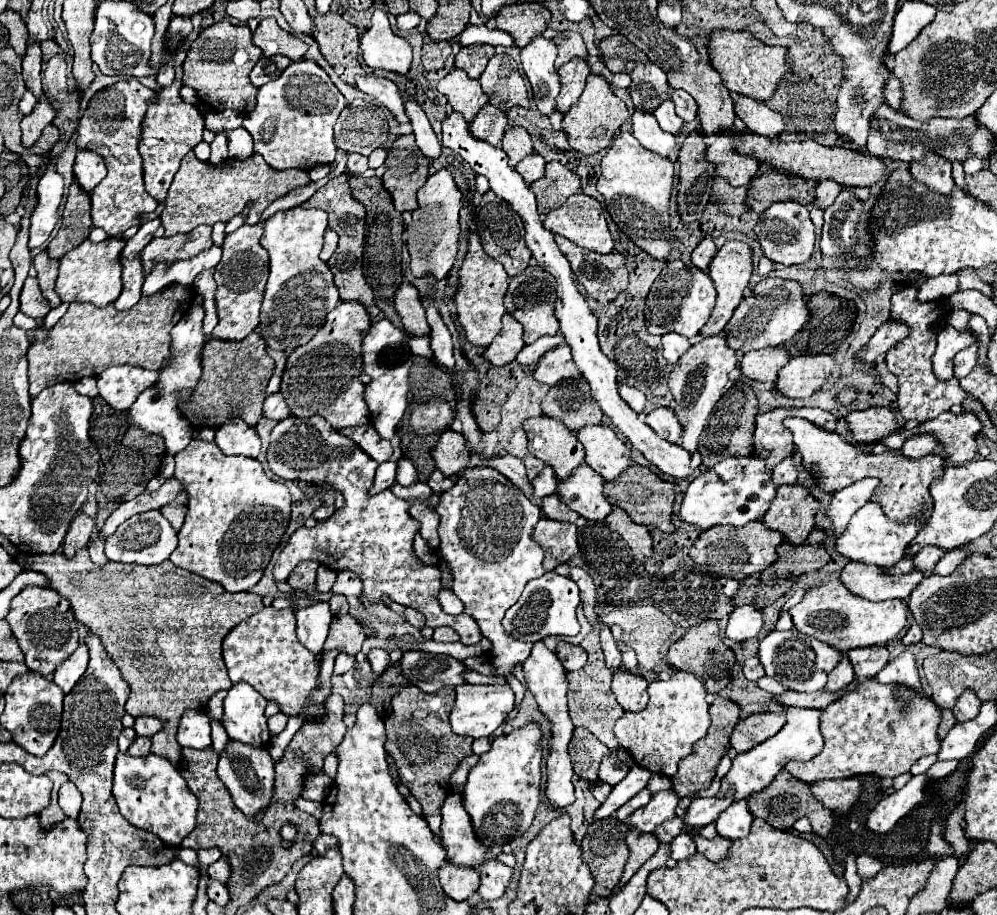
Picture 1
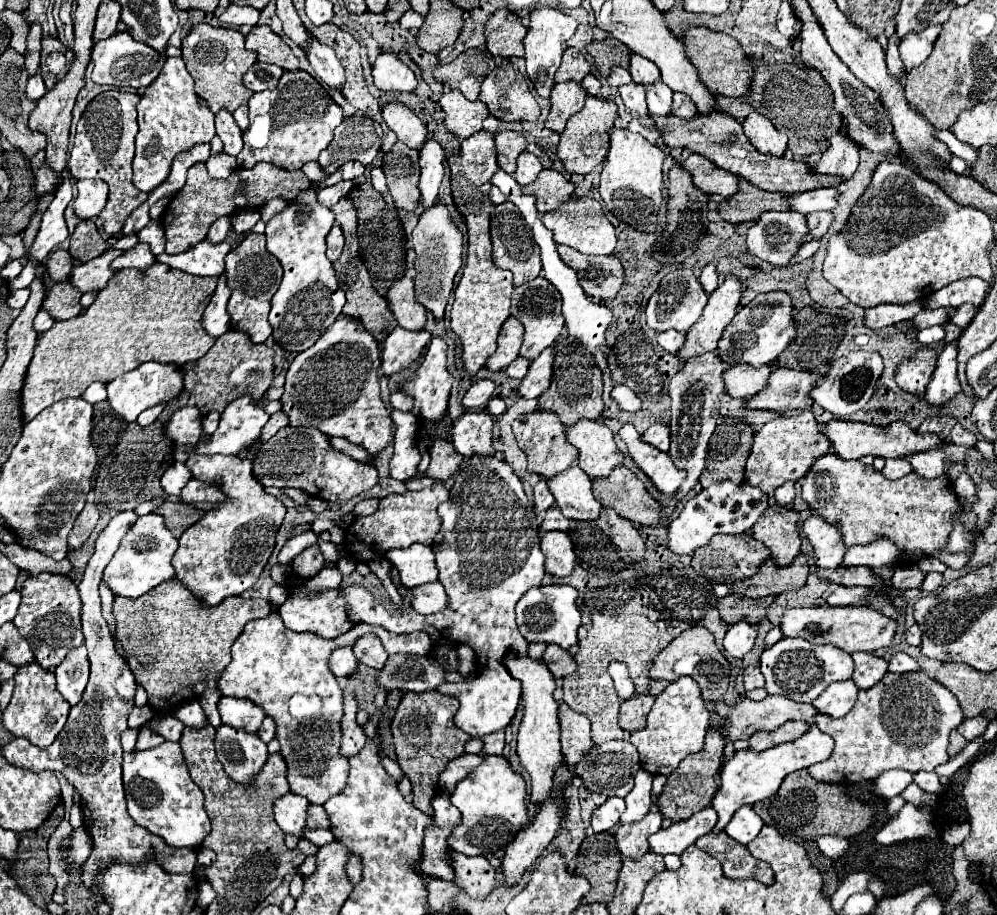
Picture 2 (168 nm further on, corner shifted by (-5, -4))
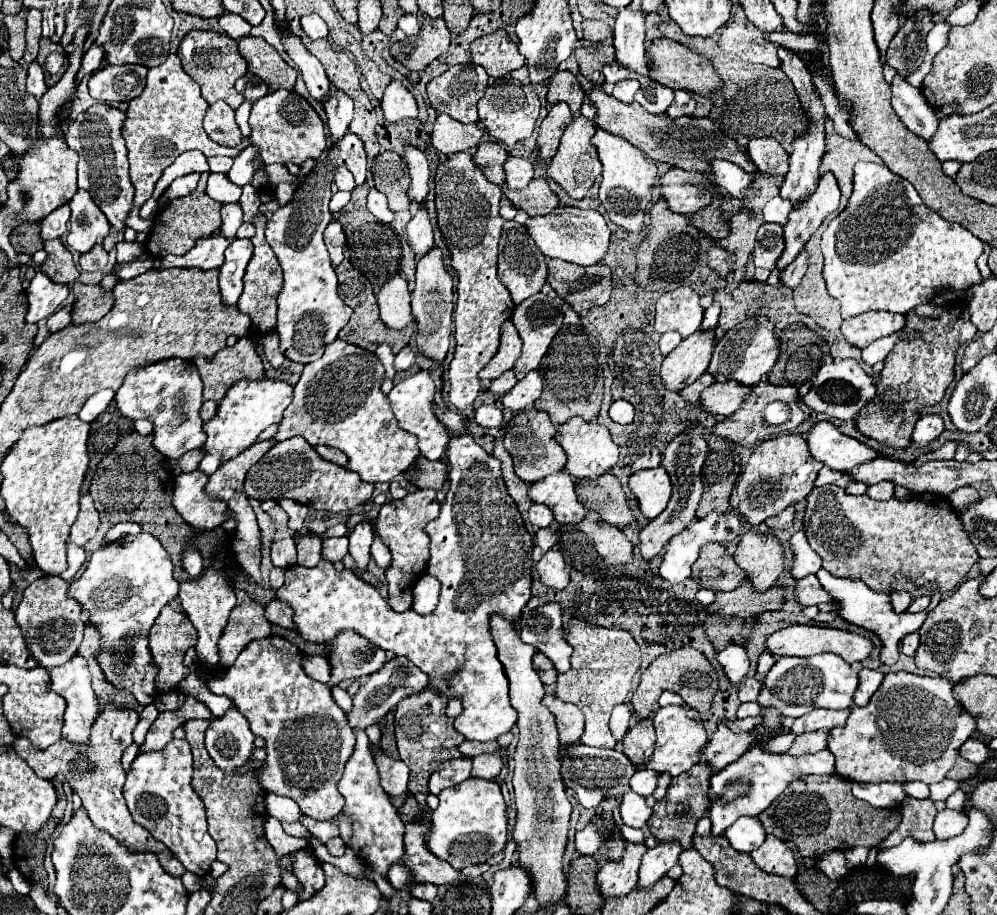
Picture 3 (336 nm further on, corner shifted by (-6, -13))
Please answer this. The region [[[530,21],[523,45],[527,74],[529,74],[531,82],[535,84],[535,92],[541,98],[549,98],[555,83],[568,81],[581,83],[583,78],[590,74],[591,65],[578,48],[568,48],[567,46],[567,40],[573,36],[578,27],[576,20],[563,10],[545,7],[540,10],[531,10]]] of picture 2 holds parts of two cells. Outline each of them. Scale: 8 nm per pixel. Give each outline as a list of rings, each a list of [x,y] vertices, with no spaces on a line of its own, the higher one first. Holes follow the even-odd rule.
[[[551,7],[531,10],[530,21],[527,36],[523,39],[527,74],[529,74],[531,82],[535,84],[535,92],[541,98],[549,98],[549,94],[551,94],[556,83],[554,79],[555,72],[561,64],[563,51],[568,48],[567,40],[576,32],[578,25],[576,20],[564,13],[563,10]]]
[[[566,48],[562,54],[562,61],[557,72],[555,72],[554,79],[556,83],[575,81],[583,81],[589,75],[591,65],[587,62],[585,56],[579,52],[578,48]]]

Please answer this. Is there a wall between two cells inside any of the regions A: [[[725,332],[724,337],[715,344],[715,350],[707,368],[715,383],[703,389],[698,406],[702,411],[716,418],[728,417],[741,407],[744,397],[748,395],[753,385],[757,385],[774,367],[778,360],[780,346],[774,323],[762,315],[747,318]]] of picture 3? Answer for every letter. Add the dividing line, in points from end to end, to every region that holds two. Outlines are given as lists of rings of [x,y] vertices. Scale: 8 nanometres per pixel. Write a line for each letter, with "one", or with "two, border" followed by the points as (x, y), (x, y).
A: two, border (715, 382), (736, 380), (750, 388)

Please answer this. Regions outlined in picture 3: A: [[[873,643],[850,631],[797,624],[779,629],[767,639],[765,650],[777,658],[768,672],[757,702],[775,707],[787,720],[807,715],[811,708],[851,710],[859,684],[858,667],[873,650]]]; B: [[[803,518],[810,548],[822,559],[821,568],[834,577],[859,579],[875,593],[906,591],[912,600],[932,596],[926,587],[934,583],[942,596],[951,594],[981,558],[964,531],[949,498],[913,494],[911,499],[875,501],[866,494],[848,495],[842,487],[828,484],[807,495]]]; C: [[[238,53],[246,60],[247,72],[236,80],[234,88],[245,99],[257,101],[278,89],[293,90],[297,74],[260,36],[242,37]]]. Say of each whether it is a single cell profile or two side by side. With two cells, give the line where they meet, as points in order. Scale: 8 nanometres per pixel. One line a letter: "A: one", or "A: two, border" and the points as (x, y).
A: two, border (777, 658), (784, 655), (805, 657), (828, 651), (841, 656), (849, 664), (856, 665)
B: one
C: two, border (247, 72), (255, 74), (267, 86), (269, 92)

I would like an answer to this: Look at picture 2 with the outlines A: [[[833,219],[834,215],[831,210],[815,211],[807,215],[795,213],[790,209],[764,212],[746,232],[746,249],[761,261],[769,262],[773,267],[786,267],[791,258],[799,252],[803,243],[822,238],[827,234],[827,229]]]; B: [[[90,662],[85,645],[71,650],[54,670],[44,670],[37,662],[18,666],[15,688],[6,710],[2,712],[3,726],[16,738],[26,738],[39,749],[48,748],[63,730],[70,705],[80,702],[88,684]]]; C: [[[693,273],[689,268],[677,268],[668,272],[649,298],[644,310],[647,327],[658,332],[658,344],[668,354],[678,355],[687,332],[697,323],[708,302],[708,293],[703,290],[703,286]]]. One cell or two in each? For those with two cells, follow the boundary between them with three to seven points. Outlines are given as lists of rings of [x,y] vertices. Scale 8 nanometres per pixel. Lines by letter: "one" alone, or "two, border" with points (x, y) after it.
A: two, border (806, 215), (806, 224), (808, 226), (806, 240)
B: two, border (53, 670), (56, 689), (70, 704)
C: two, border (658, 333), (672, 328), (685, 335)

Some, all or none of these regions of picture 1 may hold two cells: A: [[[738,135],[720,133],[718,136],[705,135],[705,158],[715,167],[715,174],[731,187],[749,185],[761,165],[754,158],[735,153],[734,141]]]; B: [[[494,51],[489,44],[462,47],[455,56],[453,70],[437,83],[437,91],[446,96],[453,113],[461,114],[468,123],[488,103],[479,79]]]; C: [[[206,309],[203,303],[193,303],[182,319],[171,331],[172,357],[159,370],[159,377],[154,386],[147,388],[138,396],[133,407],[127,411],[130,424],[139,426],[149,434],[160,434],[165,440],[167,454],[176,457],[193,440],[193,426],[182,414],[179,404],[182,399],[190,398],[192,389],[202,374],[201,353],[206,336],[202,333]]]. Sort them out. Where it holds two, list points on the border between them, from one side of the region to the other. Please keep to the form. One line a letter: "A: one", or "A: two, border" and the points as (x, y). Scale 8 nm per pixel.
A: one
B: two, border (454, 67), (462, 70), (468, 76), (478, 79)
C: one

